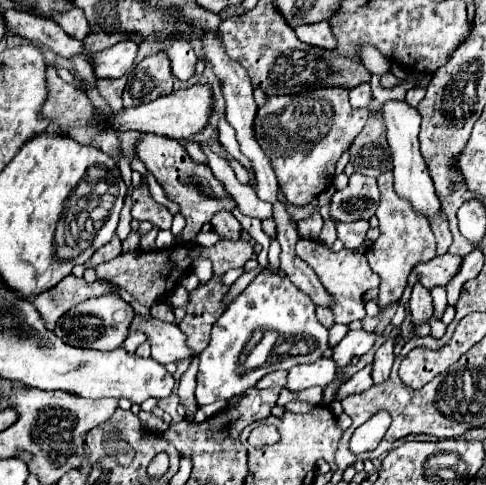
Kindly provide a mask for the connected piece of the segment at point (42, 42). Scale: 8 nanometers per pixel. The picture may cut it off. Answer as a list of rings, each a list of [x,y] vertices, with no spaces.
[[[15,8],[3,10],[3,20],[11,34],[23,36],[23,38],[31,40],[35,46],[49,48],[63,58],[71,58],[73,54],[83,52],[81,40],[67,36],[65,30],[53,20],[39,18],[39,16],[33,16],[29,12],[15,10]]]

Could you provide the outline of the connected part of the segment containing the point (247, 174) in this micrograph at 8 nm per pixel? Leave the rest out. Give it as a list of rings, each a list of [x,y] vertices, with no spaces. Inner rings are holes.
[[[231,158],[231,160],[229,160],[229,164],[231,164],[231,168],[235,170],[235,176],[237,176],[237,180],[239,180],[241,184],[249,184],[249,182],[253,180],[253,176],[255,176],[255,174],[253,174],[251,170],[247,170],[245,166],[241,166],[235,158]]]

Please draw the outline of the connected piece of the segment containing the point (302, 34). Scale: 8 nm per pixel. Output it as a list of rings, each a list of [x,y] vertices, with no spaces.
[[[315,22],[315,24],[301,24],[295,28],[299,40],[303,40],[305,44],[311,46],[319,46],[325,50],[333,50],[335,48],[335,38],[331,34],[331,28],[327,22]]]

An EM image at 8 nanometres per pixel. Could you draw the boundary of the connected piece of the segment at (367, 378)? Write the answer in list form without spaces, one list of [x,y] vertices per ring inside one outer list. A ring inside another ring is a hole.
[[[367,364],[361,372],[357,372],[355,376],[351,376],[341,388],[339,388],[339,394],[337,398],[341,400],[343,396],[349,396],[349,394],[359,394],[367,388],[373,386],[373,378],[371,378],[371,370],[373,370],[373,364]]]

